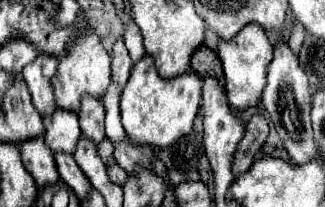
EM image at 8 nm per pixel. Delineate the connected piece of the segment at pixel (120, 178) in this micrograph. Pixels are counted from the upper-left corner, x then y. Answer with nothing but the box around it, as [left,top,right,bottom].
[106,164,128,186]

